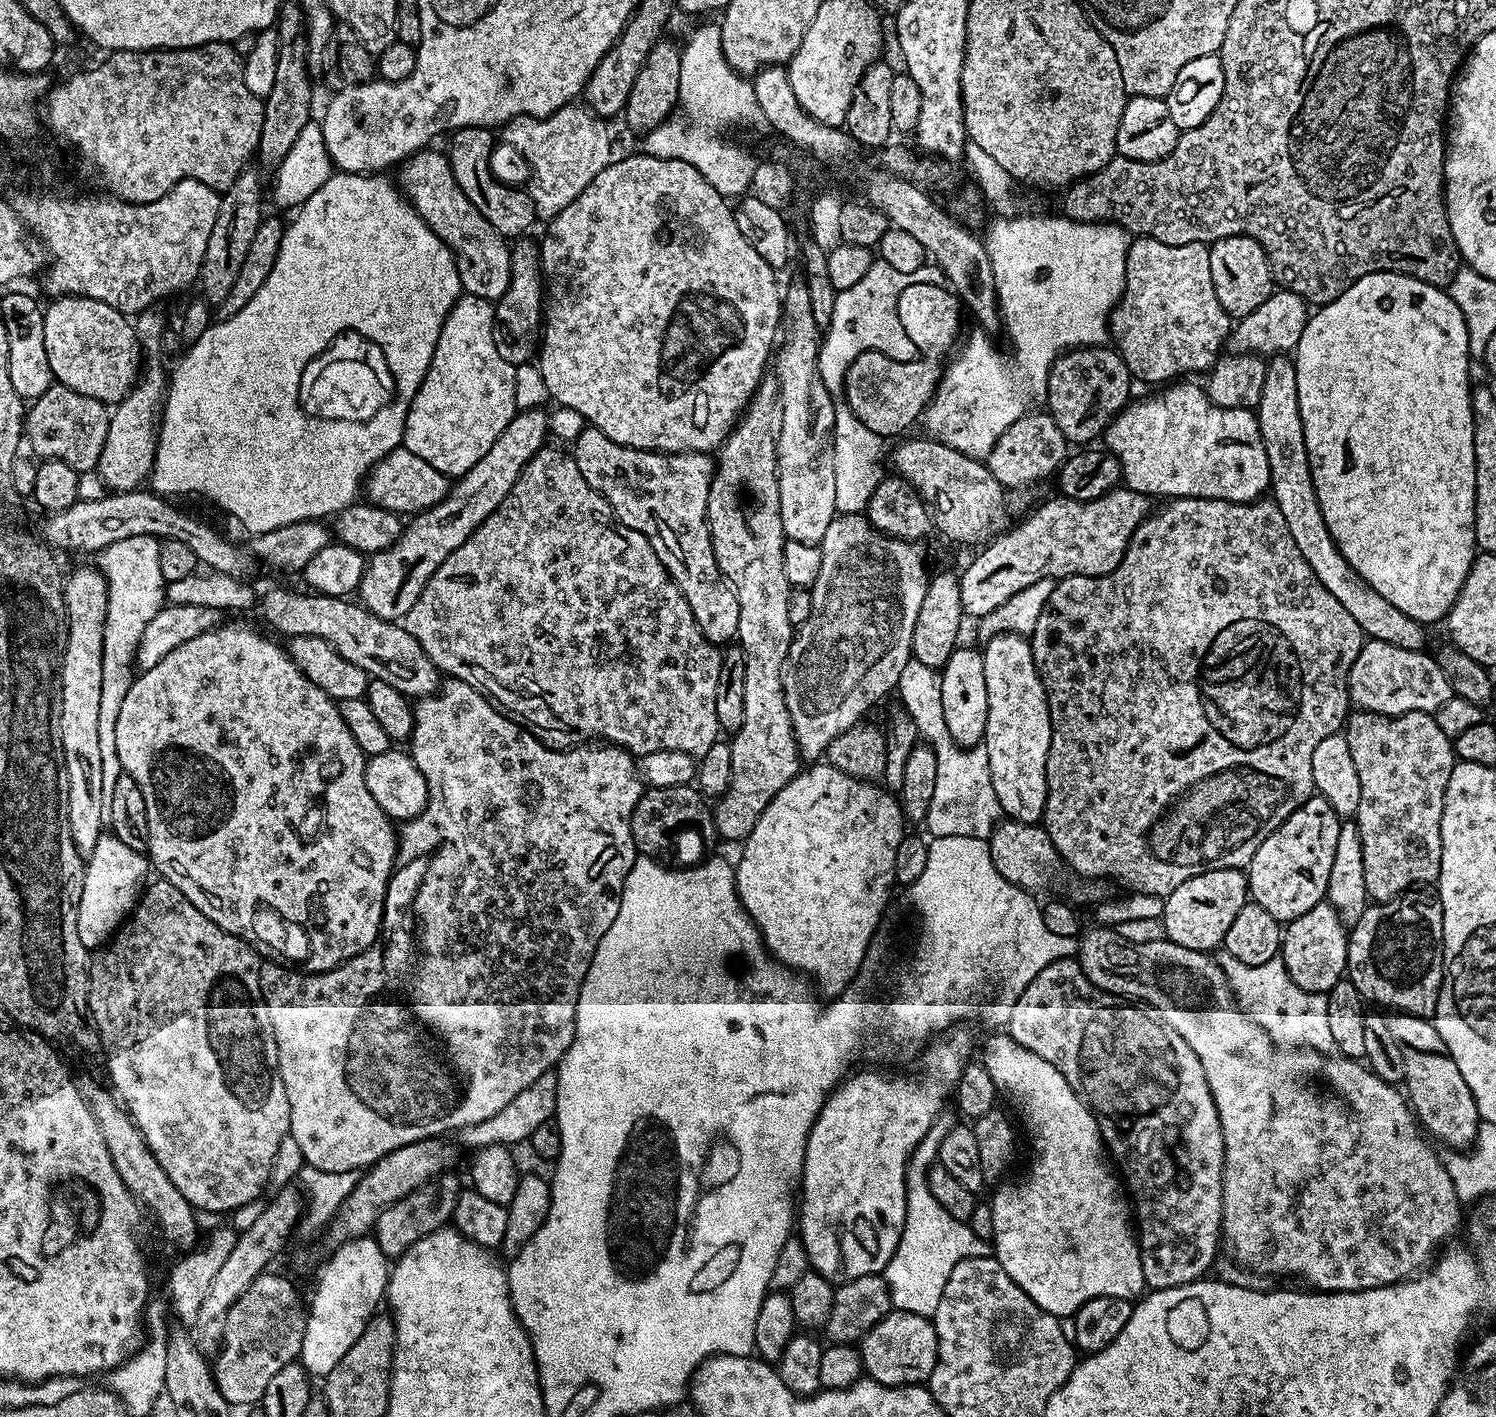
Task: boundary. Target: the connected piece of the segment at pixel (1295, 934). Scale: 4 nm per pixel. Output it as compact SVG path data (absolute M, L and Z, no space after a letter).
M1326 902L1314 906L1297 920L1288 922L1282 932L1282 959L1292 981L1307 992L1327 994L1339 980L1345 979L1348 966L1348 933L1349 929L1341 922L1334 906Z

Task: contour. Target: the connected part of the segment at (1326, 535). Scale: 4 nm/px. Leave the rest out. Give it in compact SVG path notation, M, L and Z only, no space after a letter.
M1276 354L1265 363L1266 378L1262 382L1262 398L1255 406L1256 421L1262 434L1262 442L1266 446L1266 462L1270 462L1270 496L1276 501L1278 510L1282 510L1282 518L1286 518L1286 526L1290 530L1290 538L1298 545L1302 558L1310 562L1310 570L1338 598L1343 606L1362 626L1368 640L1390 642L1390 646L1402 646L1402 650L1425 651L1428 636L1425 625L1414 618L1402 614L1398 606L1390 606L1374 586L1370 586L1346 562L1346 558L1338 550L1330 530L1326 526L1326 518L1318 506L1316 487L1312 481L1312 471L1306 450L1306 438L1302 426L1302 414L1298 406L1298 378L1296 362L1291 355Z

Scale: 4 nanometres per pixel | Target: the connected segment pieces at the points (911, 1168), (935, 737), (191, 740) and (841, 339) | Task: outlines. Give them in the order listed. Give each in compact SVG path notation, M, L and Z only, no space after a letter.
M937 1123L912 1151L906 1177L908 1186L906 1222L902 1238L896 1247L896 1254L890 1258L882 1273L892 1295L893 1309L910 1314L922 1314L929 1318L936 1315L938 1302L942 1302L942 1290L946 1290L950 1270L954 1270L954 1266L958 1266L958 1262L966 1258L991 1256L994 1252L991 1243L979 1240L965 1221L950 1218L950 1214L946 1214L942 1206L938 1206L938 1198L930 1194L928 1170L937 1163L940 1147L948 1130L947 1123Z
M909 660L898 685L899 703L909 712L919 732L919 739L934 750L938 758L938 778L934 781L934 798L930 798L930 810L926 827L927 835L935 838L978 838L988 840L1002 813L998 794L994 794L994 782L990 774L990 762L983 746L962 748L954 742L950 730L946 730L946 714L942 714L942 690L937 669L928 668L922 662Z
M226 624L198 634L198 638L190 638L190 642L182 642L182 646L178 646L178 650L170 650L170 654L166 654L166 658L162 658L162 662L158 662L153 668L143 669L133 679L126 698L122 698L122 710L118 710L118 722L114 726L114 746L118 746L118 762L122 772L134 778L139 789L142 790L146 802L146 819L149 822L149 838L146 852L150 857L151 867L155 871L157 868L160 871L157 873L163 879L169 880L174 887L182 890L182 894L186 894L186 898L190 898L190 902L198 910L204 909L204 888L381 888L382 891L387 893L388 881L392 878L396 863L398 832L393 821L378 806L373 795L366 788L366 774L364 773L366 757L363 750L358 746L358 742L354 742L354 734L350 734L346 722L342 722L342 714L337 701L331 700L321 688L314 686L314 682L310 682L310 678L306 678L306 674L302 674L300 667L290 659L287 651L281 645L279 648L271 640L271 638L273 639L271 635L268 635L269 637L263 636L262 633L255 632L252 628L243 628L240 624Z
M883 262L872 263L870 270L862 274L862 282L858 282L858 286L850 286L848 292L839 293L838 298L831 301L834 308L832 326L827 335L820 340L818 370L826 390L833 398L841 395L846 374L852 363L865 355L864 348L887 346L888 316L890 320L888 287L896 283L899 285L901 280L901 274L898 270L894 270L894 266Z

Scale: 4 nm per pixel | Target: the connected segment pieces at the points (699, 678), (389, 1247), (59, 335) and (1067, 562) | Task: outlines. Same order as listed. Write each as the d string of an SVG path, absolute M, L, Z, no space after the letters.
M545 446L540 449L538 454L534 454L534 458L530 458L530 462L524 464L518 482L514 482L510 494L506 494L506 498L498 506L498 510L494 510L494 514L490 514L490 518L486 518L486 522L482 522L482 526L478 526L478 530L474 530L471 538L466 542L462 542L462 546L458 546L458 550L451 552L446 558L446 562L442 562L442 566L438 566L438 570L434 570L430 582L426 582L422 594L418 594L418 602L414 602L414 606L410 606L410 610L404 616L402 626L418 642L418 646L422 646L422 650L426 650L426 654L436 663L441 673L466 682L471 688L476 688L484 693L489 700L495 702L507 715L511 716L517 724L527 728L536 739L541 740L543 744L547 744L550 748L563 750L583 745L585 742L596 741L615 744L616 747L625 748L627 752L631 752L637 757L658 750L682 750L686 754L699 758L702 754L706 754L706 750L710 750L710 746L714 746L718 742L718 737L721 735L718 714L714 710L714 698L718 694L718 674L720 673L722 659L721 649L706 639L698 626L698 622L694 622L694 614L690 614L690 606L686 602L682 590L673 582L671 574L664 569L664 563L660 561L658 554L651 548L650 542L641 532L633 528L627 528L620 520L616 519L616 515L612 513L612 507L608 505L599 492L590 487L586 482L586 478L582 478L575 460L567 451L559 452L556 448Z
M449 1170L437 1176L435 1180L425 1182L420 1188L415 1188L402 1198L398 1198L398 1202L388 1204L382 1209L376 1219L374 1239L378 1246L382 1246L384 1256L398 1258L406 1254L406 1250L410 1250L414 1242L426 1238L426 1234L434 1234L451 1221L454 1206L462 1191L460 1180L454 1173L455 1171Z
M62 296L45 307L45 346L55 383L115 406L142 371L142 349L133 321L114 306L82 296Z
M1117 486L1097 500L1048 500L1029 520L1017 528L1011 527L989 540L968 564L965 572L959 573L960 593L965 617L981 618L996 610L1012 595L1025 590L1039 579L1064 580L1068 576L1105 576L1122 562L1134 530L1150 515L1149 497L1127 486Z

